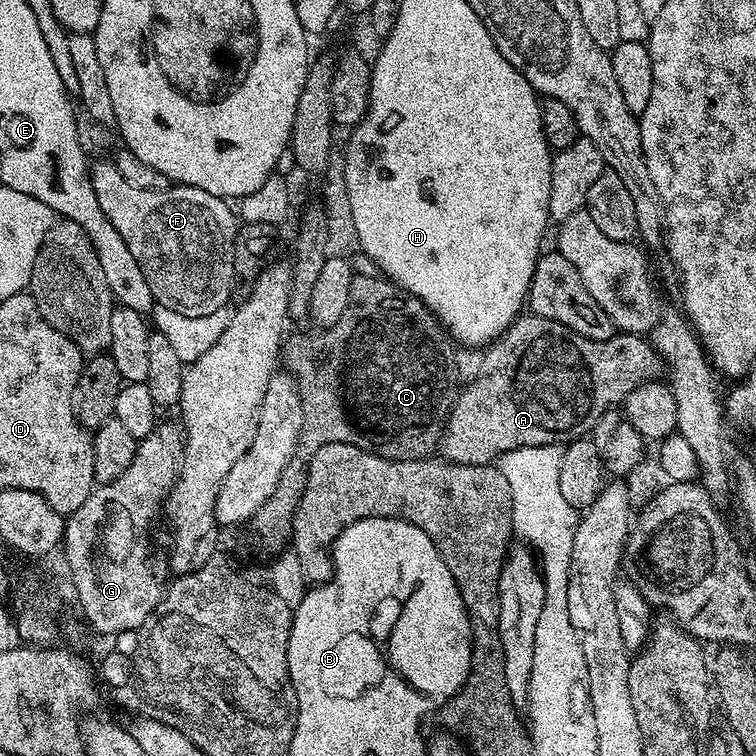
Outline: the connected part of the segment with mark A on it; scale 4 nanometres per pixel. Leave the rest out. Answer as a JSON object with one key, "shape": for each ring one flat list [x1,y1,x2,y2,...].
{"shape":[[533,314,517,316,501,336,487,345,491,355,484,360,479,379,464,393,464,398,444,423,444,435,438,445,439,455,455,464,482,466,493,463,510,450,547,444,563,446,587,437,602,414,624,402,622,394,618,394,618,386,614,390,616,344,620,350,620,334,608,341,594,341,550,318]]}

